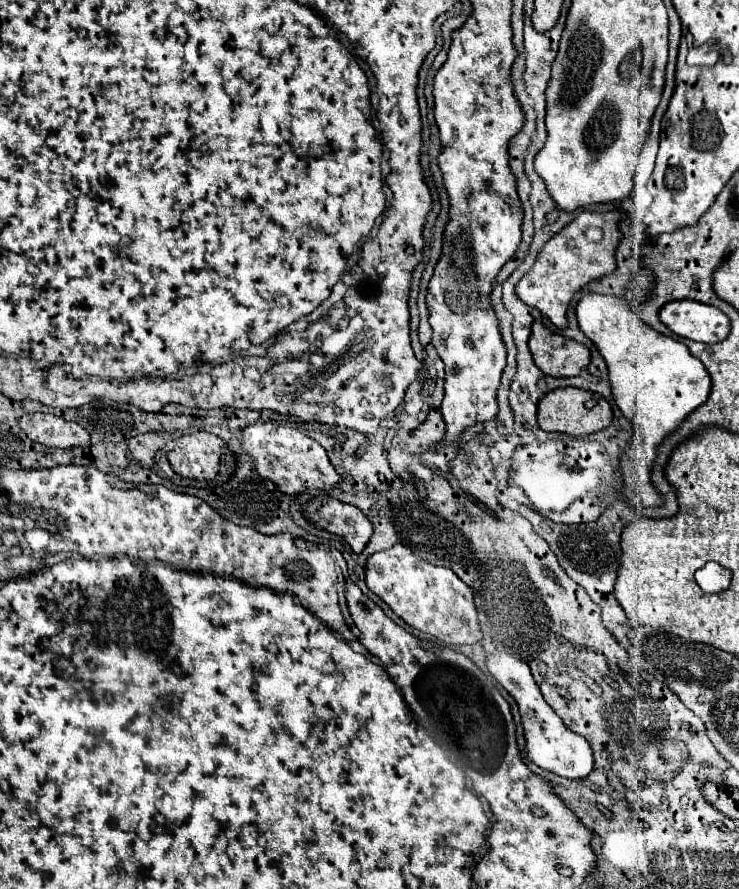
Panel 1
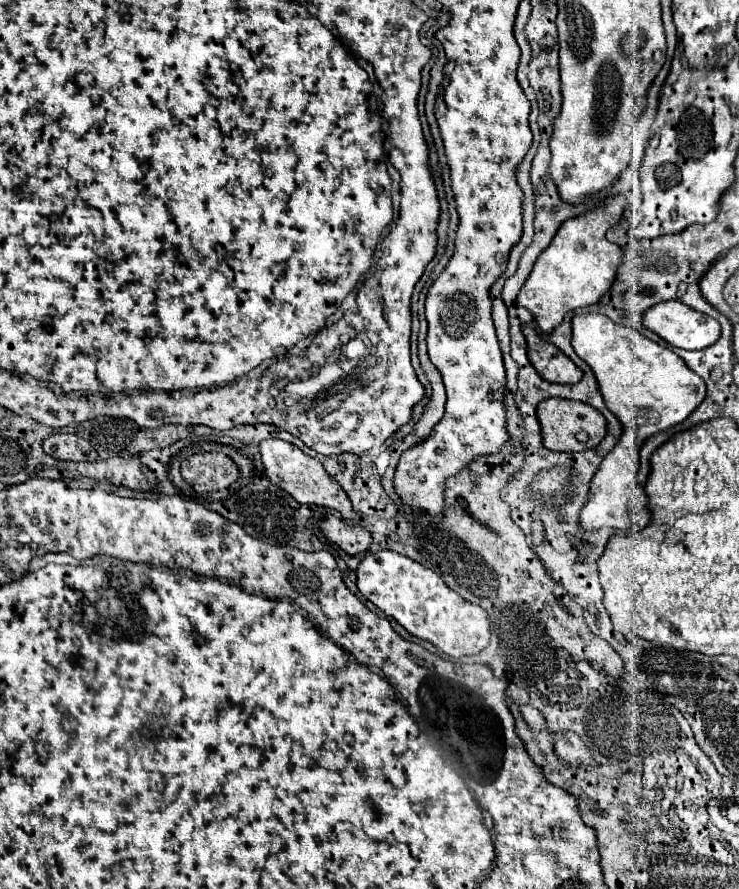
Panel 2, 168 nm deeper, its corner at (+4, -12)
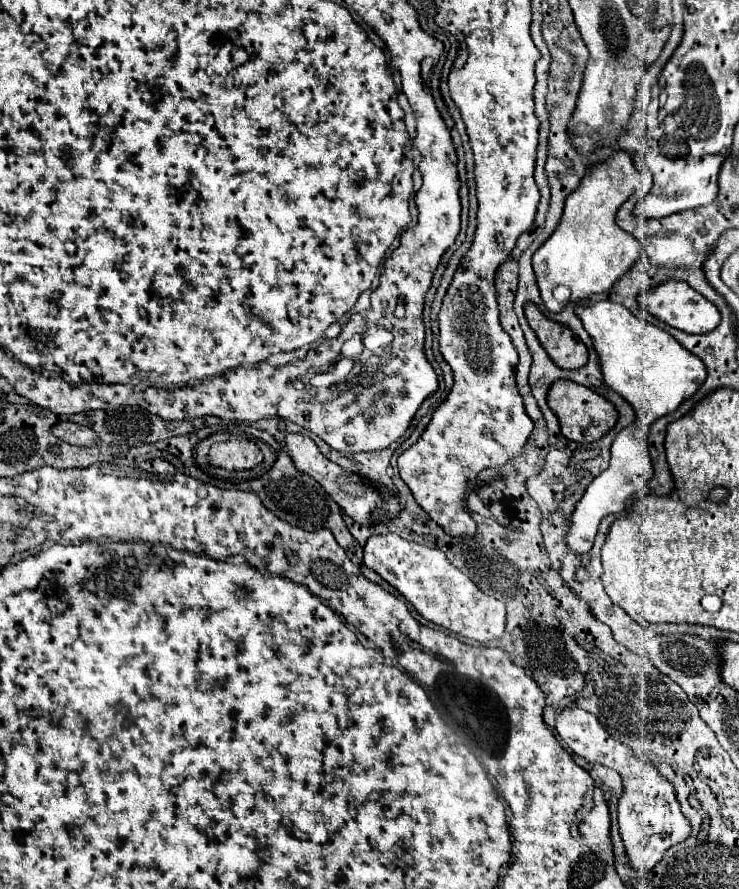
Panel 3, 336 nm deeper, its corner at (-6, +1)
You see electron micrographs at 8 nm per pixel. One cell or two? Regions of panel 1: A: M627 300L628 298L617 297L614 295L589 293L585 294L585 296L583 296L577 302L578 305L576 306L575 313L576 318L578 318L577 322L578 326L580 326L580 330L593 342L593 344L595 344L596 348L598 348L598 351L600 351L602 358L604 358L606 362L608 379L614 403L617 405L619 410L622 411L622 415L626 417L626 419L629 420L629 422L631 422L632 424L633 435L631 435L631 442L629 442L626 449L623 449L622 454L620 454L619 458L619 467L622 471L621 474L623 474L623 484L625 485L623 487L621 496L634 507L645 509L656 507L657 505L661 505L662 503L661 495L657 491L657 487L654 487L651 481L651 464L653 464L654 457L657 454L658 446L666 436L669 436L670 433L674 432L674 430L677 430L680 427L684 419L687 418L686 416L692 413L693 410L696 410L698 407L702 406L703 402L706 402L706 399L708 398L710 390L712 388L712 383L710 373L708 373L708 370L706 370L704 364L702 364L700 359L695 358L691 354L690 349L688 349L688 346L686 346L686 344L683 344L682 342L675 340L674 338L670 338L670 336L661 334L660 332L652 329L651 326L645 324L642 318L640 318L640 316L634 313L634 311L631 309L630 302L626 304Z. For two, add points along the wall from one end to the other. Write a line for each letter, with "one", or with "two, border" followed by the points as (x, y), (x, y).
A: one

